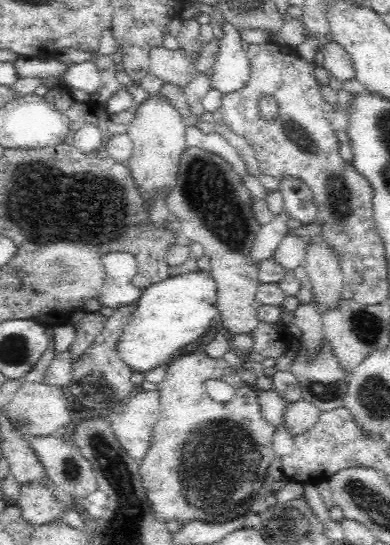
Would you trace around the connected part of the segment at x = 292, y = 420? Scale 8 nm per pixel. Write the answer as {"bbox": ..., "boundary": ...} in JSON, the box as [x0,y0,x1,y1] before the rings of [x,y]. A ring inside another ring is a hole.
{"bbox":[281,400,320,438],"boundary":[[[298,400],[287,404],[281,419],[291,436],[298,438],[316,426],[320,420],[320,411],[313,404]]]}

